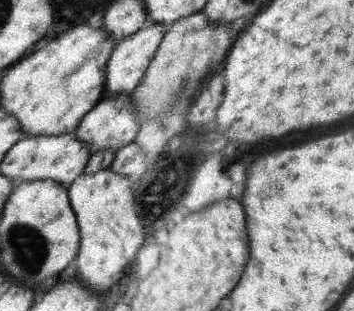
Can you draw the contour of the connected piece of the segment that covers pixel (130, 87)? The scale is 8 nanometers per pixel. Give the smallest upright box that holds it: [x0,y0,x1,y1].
[106,23,168,96]

